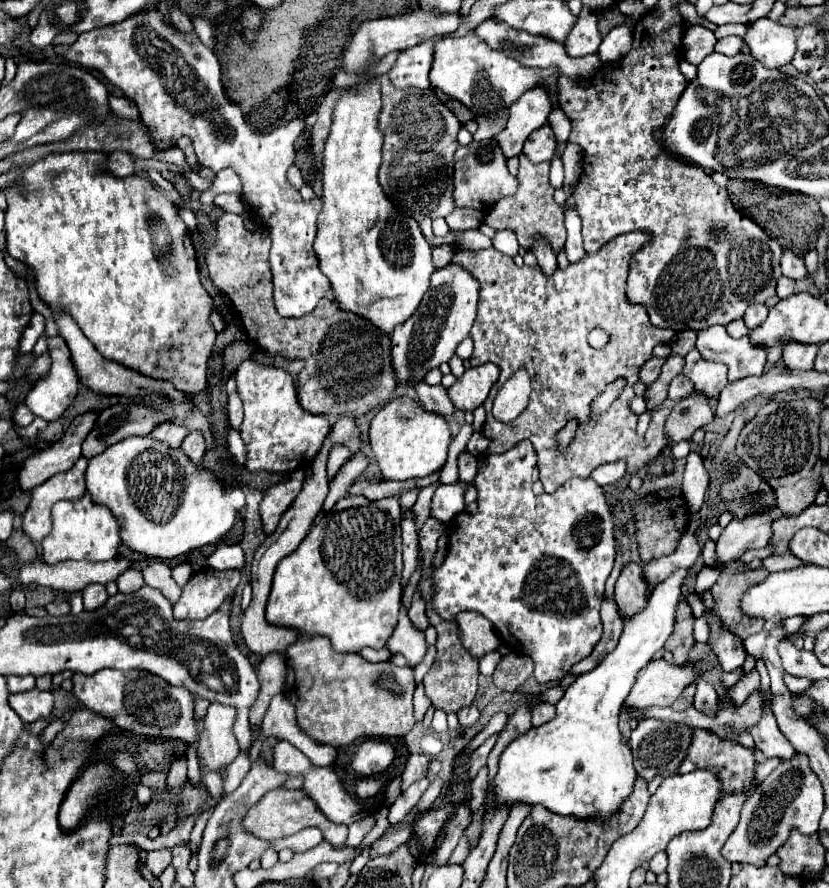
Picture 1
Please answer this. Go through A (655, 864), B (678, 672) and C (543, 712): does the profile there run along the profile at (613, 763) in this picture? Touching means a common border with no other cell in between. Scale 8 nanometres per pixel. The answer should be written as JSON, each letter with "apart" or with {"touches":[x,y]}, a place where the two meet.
{"A":"apart","B":{"touches":[634,681]},"C":{"touches":[548,720]}}

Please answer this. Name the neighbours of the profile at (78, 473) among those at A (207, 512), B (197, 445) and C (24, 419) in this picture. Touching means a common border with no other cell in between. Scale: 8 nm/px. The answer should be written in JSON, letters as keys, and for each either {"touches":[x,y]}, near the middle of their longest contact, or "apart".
{"A":{"touches":[84,476]},"B":"apart","C":"apart"}

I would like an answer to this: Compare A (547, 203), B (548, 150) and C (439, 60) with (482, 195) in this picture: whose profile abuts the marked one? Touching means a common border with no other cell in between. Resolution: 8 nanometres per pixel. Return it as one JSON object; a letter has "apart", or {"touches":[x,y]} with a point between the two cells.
{"A":{"touches":[508,196]},"B":"apart","C":{"touches":[483,139]}}

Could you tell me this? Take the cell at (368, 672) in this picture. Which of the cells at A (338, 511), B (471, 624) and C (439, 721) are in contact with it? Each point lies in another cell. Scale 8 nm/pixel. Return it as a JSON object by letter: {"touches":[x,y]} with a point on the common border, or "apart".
{"A":{"touches":[329,643]},"B":"apart","C":"apart"}

